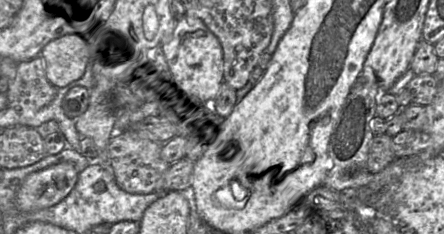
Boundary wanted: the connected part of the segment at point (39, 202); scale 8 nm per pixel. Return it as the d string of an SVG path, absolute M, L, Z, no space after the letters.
M60 163L29 174L19 188L16 204L22 212L54 206L73 190L79 173L70 163Z

